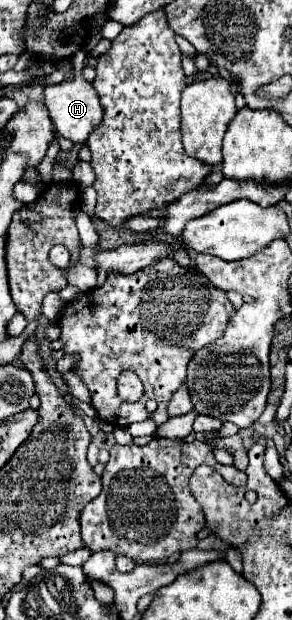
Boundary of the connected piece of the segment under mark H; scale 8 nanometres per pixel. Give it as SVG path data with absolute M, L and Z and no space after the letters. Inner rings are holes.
M82 47L72 57L71 62L74 67L74 79L66 79L62 83L56 85L46 85L44 87L44 103L50 111L52 123L56 127L56 133L64 139L70 139L72 143L84 143L88 139L88 135L102 123L102 105L98 101L98 95L92 87L92 83L88 83L82 77L82 69L86 59L86 49Z

